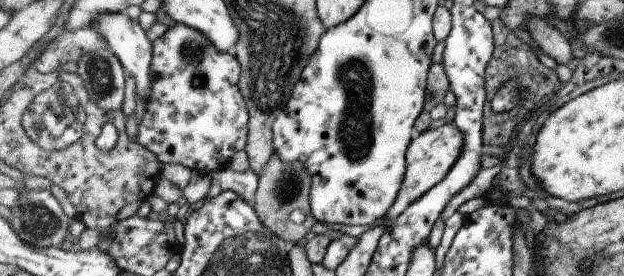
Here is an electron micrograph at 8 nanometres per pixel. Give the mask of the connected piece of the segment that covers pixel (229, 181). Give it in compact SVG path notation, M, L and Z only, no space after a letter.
M250 166L245 171L234 171L227 167L217 170L213 175L213 183L210 192L206 194L209 198L215 197L221 192L233 190L242 198L254 204L255 194L261 179L255 170Z

